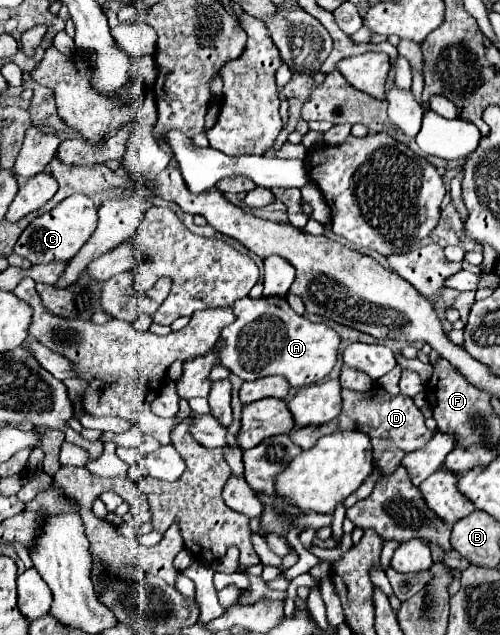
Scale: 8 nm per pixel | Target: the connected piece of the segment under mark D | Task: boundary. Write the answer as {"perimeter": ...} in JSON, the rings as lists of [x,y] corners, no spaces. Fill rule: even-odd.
{"perimeter":[[[374,388],[368,392],[354,392],[354,390],[344,390],[344,408],[342,414],[338,418],[334,418],[330,424],[322,424],[322,426],[310,426],[310,428],[294,428],[290,432],[290,440],[294,444],[298,444],[302,450],[308,450],[316,444],[316,440],[324,434],[332,434],[336,430],[360,430],[366,432],[372,440],[372,448],[374,448],[374,462],[380,466],[382,474],[392,474],[402,458],[408,452],[420,450],[424,448],[430,438],[432,432],[428,432],[428,428],[424,426],[424,416],[420,412],[420,408],[412,402],[412,398],[408,396],[390,396],[386,390],[382,388]]]}

